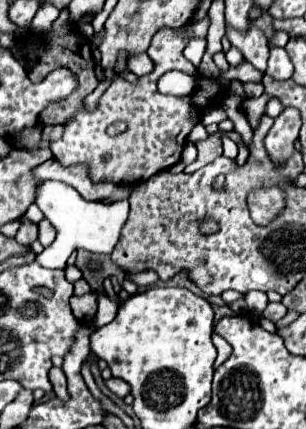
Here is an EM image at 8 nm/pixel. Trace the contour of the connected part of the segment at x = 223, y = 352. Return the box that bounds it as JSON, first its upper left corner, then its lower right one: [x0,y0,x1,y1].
[213,334,231,368]

